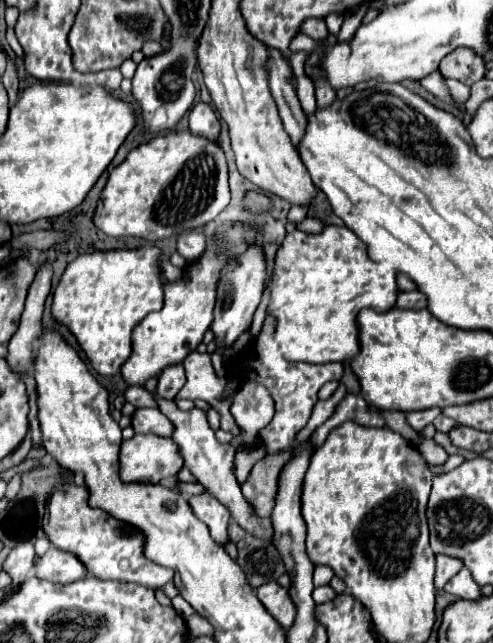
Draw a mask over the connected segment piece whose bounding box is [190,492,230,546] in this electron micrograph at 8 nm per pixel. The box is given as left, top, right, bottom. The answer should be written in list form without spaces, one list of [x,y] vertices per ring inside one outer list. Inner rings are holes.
[[[204,492],[200,496],[192,496],[190,506],[192,506],[192,512],[196,514],[196,518],[200,518],[210,528],[212,538],[218,544],[226,546],[226,542],[230,540],[228,532],[226,532],[228,522],[230,522],[228,510],[216,498],[212,498],[208,492]]]

